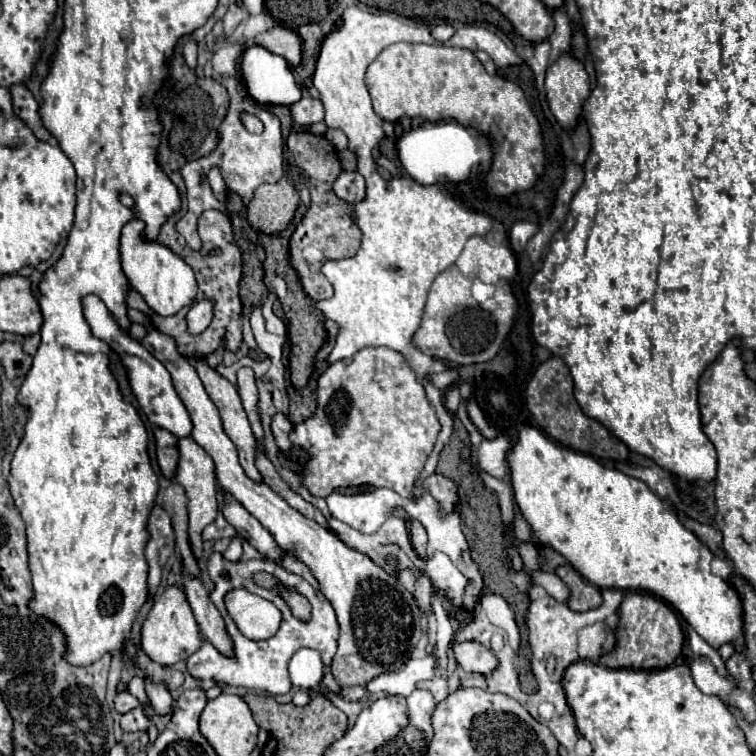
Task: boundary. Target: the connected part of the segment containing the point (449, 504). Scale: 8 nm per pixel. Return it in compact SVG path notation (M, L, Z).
M433 473L433 475L429 475L425 479L425 489L441 505L441 509L445 513L455 511L455 507L459 503L459 493L457 493L457 485L451 479L447 479L447 477L439 475L439 473Z

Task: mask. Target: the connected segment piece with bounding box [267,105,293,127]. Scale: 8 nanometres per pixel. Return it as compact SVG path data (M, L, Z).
M269 105L267 109L271 109L271 113L275 113L275 115L279 117L279 121L281 121L283 127L291 127L293 119L291 119L291 111L289 111L289 107L285 107L285 105Z

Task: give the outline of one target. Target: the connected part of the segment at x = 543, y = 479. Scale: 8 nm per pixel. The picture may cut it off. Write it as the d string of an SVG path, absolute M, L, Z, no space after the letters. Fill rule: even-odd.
M525 427L519 431L519 437L507 457L509 461L509 469L511 469L511 483L513 483L513 489L515 489L515 501L523 513L523 517L527 519L527 523L531 525L535 537L543 543L543 545L549 545L553 547L557 553L561 553L589 583L597 585L597 587L609 587L609 589L643 589L643 591L649 591L661 599L665 599L669 605L673 605L683 617L685 621L713 647L713 649L719 649L719 645L731 641L735 645L735 649L743 649L743 605L741 605L741 597L739 593L735 591L735 587L731 583L727 583L725 579L721 577L715 577L711 573L711 559L713 559L713 553L709 551L707 545L703 545L697 535L689 529L685 529L681 525L681 521L677 519L677 515L639 479L633 479L621 471L615 471L615 469L605 469L597 459L593 459L591 455L585 455L585 453L579 453L579 451L573 451L573 449L567 449L555 441L551 441L543 431L535 429L535 427Z

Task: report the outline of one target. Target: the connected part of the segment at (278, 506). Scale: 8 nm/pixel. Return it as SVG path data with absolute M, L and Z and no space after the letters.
M151 329L141 345L171 373L173 387L185 403L193 421L191 437L213 459L215 475L221 489L233 495L275 537L275 541L279 541L279 545L287 549L287 553L309 565L315 579L319 581L321 593L333 605L341 635L337 655L331 661L331 673L339 687L367 685L381 673L401 667L409 659L413 647L421 637L421 617L413 595L399 583L397 577L375 565L367 555L351 549L335 533L315 525L315 521L307 521L307 517L295 513L295 509L291 509L275 491L271 491L267 485L255 485L255 481L251 481L243 473L237 459L237 449L223 429L217 407L205 393L205 387L195 367L177 351L177 341L173 337Z

